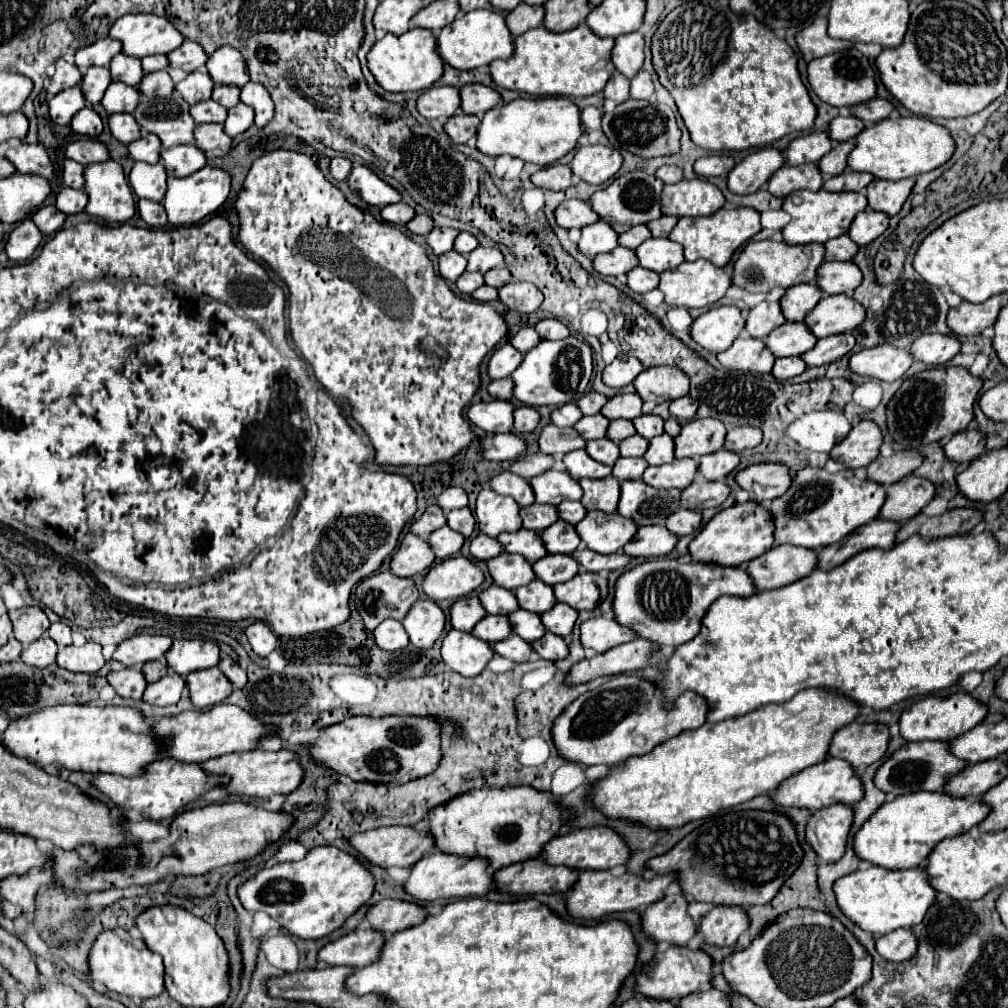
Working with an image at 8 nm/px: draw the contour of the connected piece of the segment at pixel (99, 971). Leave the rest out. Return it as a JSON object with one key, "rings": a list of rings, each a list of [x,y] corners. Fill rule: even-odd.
{"rings":[[[123,928],[103,930],[95,938],[95,942],[89,950],[87,964],[89,964],[91,980],[107,986],[107,990],[111,990],[111,992],[125,994],[125,996],[153,998],[165,990],[165,986],[163,986],[163,972],[165,970],[163,970],[161,956],[149,952],[149,948],[145,948],[145,942],[141,938],[131,936]]]}

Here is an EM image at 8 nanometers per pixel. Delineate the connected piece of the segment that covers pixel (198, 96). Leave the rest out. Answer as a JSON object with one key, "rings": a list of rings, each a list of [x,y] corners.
{"rings":[[[191,72],[185,80],[175,84],[175,90],[193,106],[197,102],[211,98],[213,80],[207,72]]]}

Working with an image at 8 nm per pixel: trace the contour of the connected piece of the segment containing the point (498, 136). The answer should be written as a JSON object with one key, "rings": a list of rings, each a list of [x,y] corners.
{"rings":[[[517,98],[509,104],[503,104],[499,110],[489,110],[481,118],[477,128],[477,150],[487,156],[509,154],[521,158],[523,162],[533,162],[539,166],[549,166],[571,152],[581,136],[581,120],[579,108],[569,98]]]}

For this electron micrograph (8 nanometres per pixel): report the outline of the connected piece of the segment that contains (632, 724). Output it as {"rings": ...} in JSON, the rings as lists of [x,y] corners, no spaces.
{"rings":[[[615,676],[593,692],[579,696],[565,712],[561,712],[551,728],[557,754],[563,760],[583,766],[593,764],[619,764],[629,756],[645,754],[657,744],[681,734],[683,730],[697,728],[705,722],[705,712],[697,710],[697,694],[685,692],[679,696],[671,712],[663,712],[661,690],[657,684],[639,676]]]}

